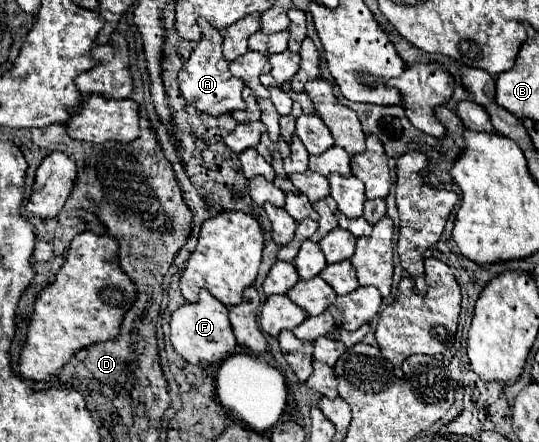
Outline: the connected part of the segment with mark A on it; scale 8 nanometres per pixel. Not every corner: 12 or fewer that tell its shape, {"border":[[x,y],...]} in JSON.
{"border":[[208,21],[178,75],[202,113],[244,109],[242,79],[228,71],[222,35]]}

